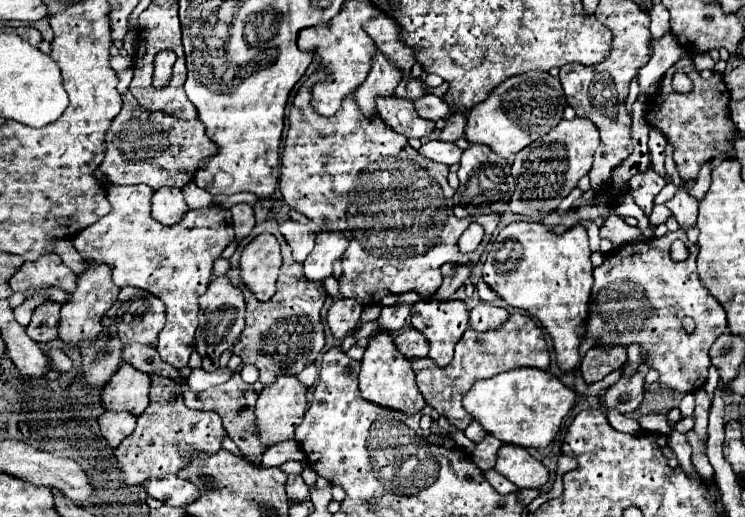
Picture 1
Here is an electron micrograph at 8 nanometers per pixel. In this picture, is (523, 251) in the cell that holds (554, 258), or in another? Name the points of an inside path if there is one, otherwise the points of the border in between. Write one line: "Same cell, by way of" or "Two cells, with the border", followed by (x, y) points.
Same cell, by way of (538, 255)

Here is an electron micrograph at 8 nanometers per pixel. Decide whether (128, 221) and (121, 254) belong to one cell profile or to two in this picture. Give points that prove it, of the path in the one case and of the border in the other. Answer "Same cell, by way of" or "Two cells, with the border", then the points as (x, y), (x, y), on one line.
Same cell, by way of (123, 238)

